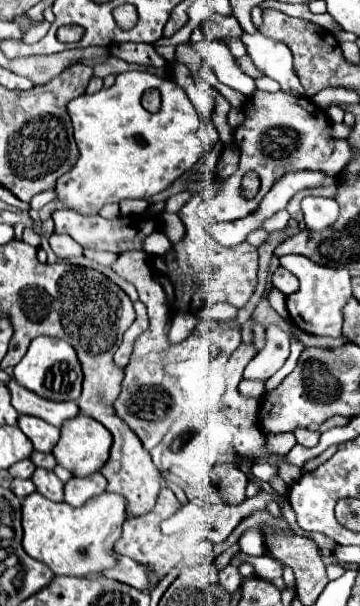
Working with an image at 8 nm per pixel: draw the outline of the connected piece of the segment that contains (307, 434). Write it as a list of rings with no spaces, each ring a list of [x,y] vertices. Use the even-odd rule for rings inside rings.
[[[298,429],[298,431],[294,431],[294,435],[296,435],[296,439],[298,439],[298,443],[300,445],[304,445],[304,447],[314,447],[316,443],[318,443],[318,431],[308,431],[308,429]]]

